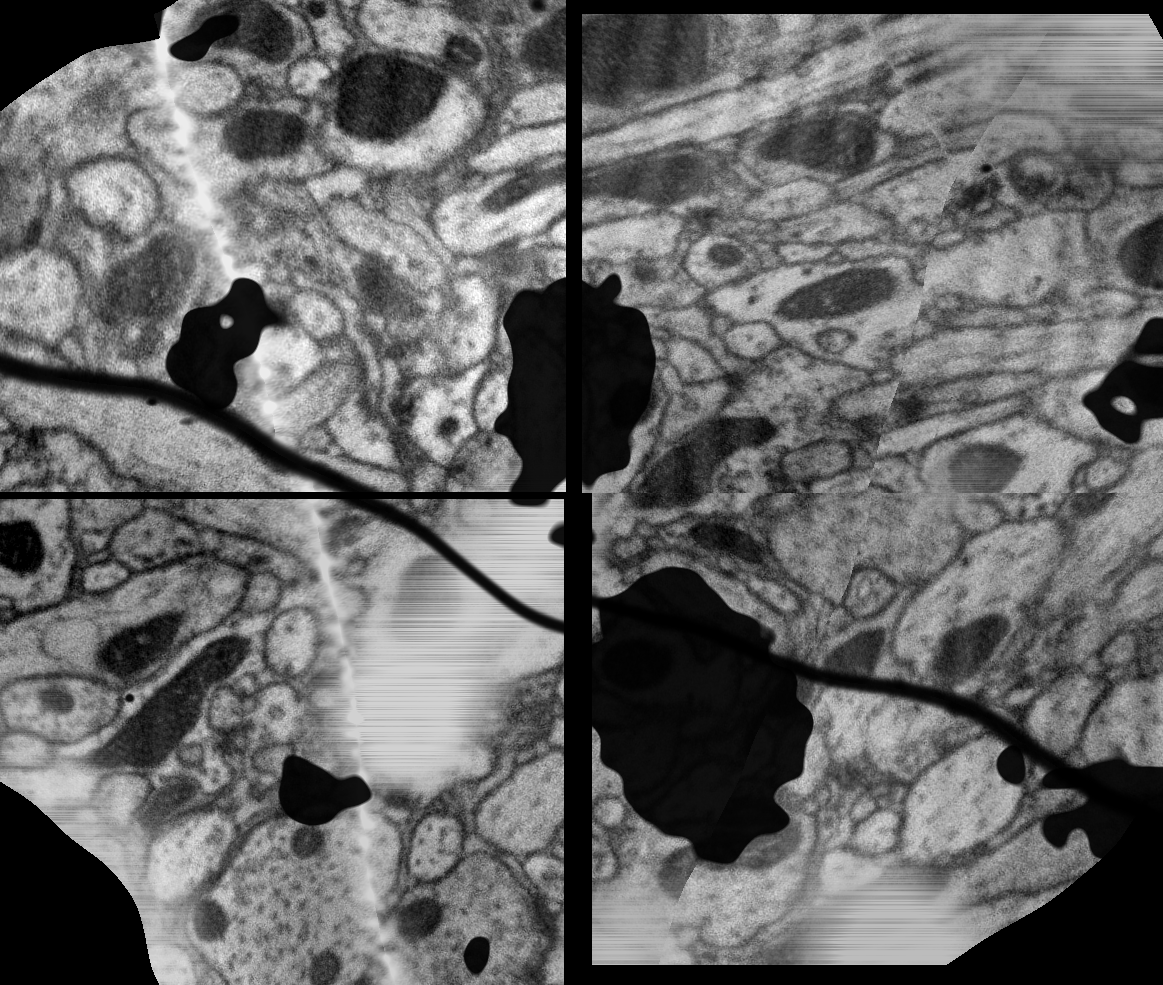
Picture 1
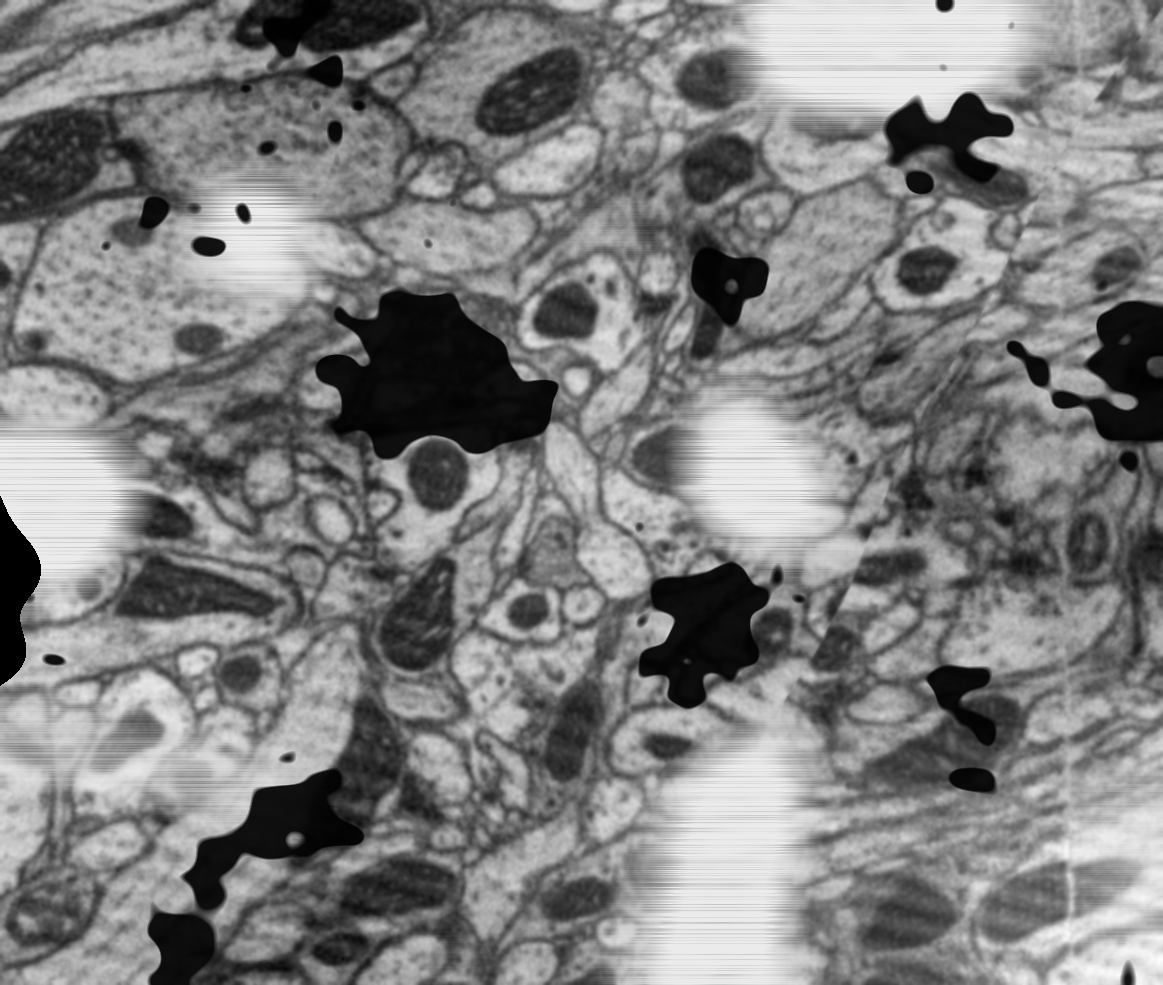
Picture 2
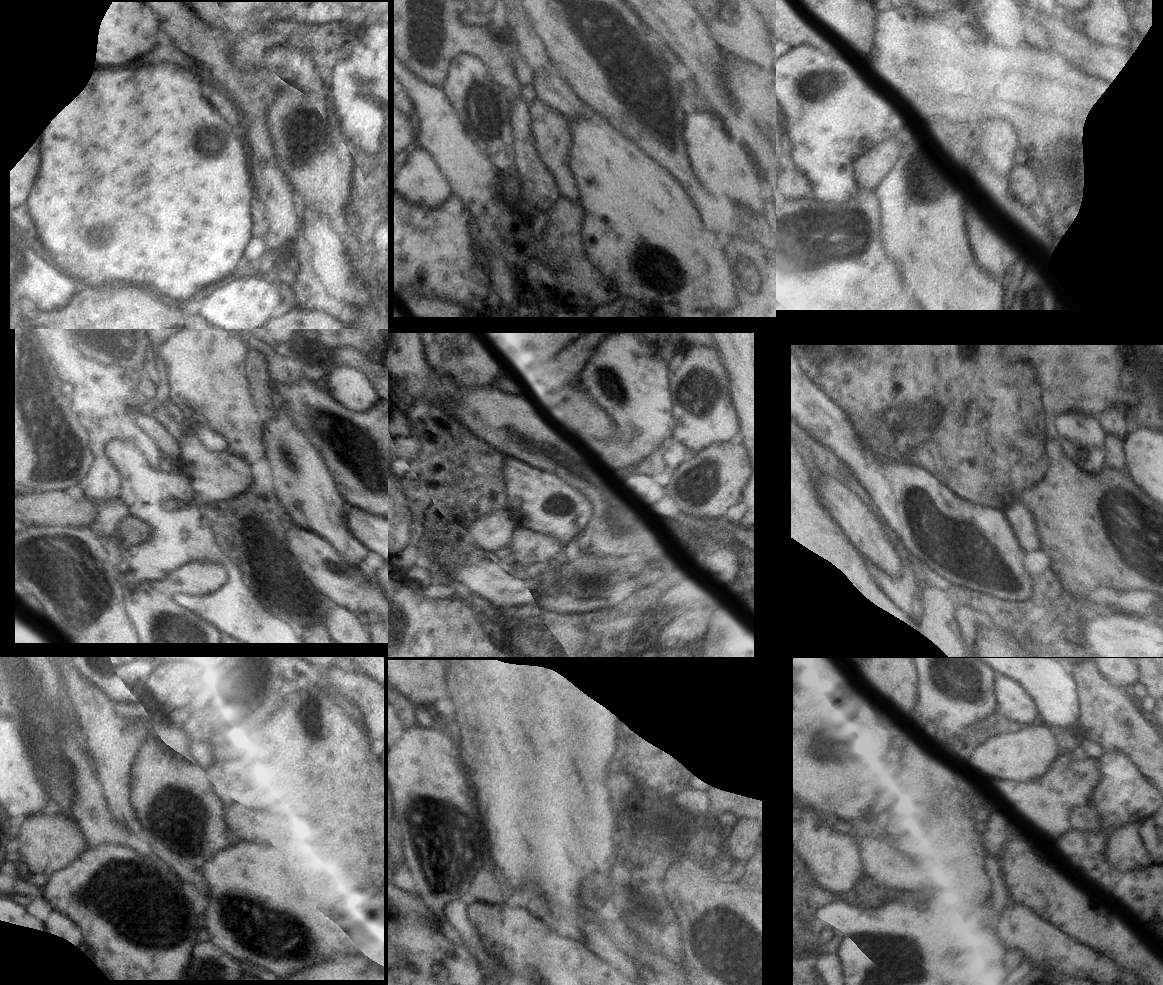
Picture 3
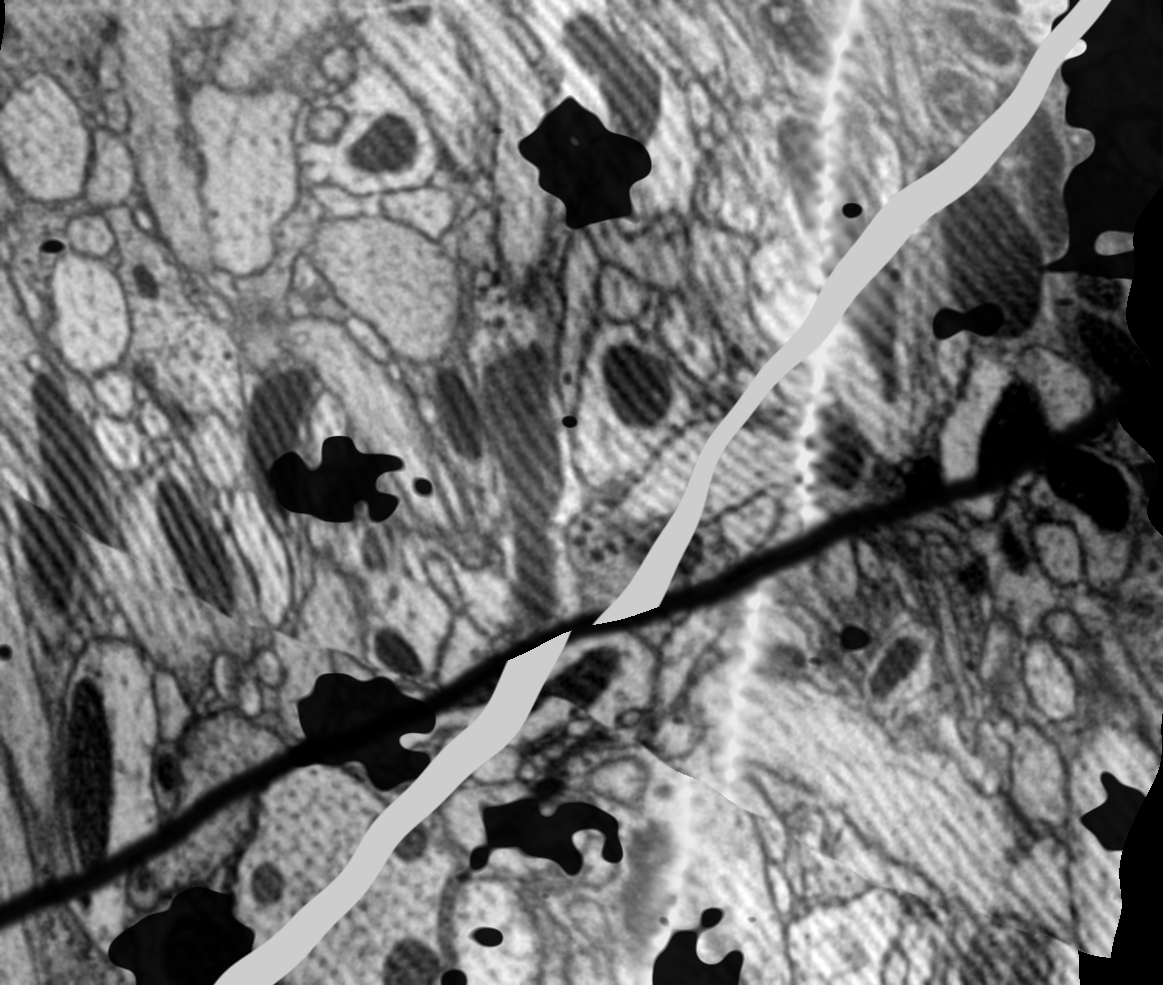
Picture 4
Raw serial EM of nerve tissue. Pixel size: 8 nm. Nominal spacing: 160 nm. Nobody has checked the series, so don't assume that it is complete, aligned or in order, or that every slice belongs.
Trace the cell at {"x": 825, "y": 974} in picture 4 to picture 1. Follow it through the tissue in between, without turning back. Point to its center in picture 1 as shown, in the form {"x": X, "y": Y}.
{"x": 20, "y": 551}

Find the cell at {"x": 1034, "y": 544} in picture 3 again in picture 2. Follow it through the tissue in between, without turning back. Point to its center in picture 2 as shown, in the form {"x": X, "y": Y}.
{"x": 387, "y": 86}

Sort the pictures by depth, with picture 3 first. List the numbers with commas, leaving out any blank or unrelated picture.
3, 2, 1, 4

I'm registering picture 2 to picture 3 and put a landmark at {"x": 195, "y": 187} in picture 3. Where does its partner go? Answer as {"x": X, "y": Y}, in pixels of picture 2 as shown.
{"x": 205, "y": 302}

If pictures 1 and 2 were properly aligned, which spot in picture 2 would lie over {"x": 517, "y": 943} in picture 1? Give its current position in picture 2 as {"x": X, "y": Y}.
{"x": 367, "y": 133}

